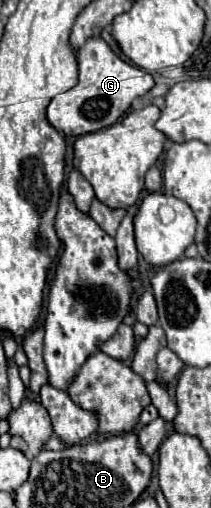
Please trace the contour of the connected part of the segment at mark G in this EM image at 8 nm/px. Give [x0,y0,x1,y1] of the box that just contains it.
[47,30,155,136]

